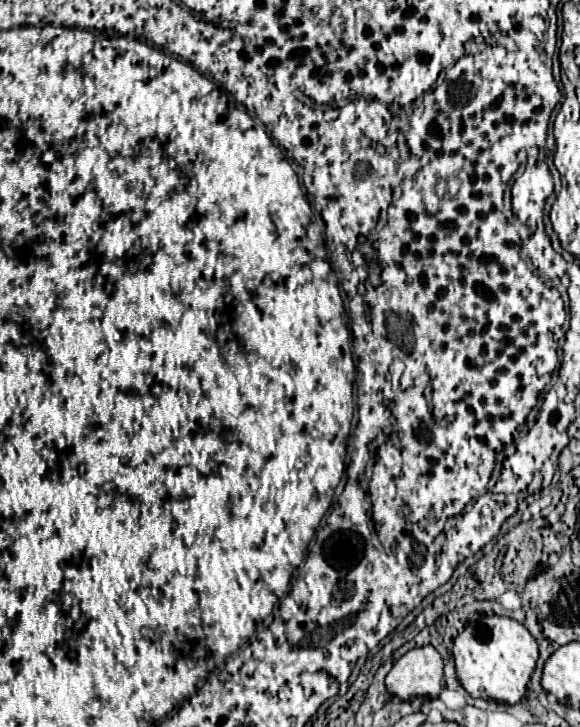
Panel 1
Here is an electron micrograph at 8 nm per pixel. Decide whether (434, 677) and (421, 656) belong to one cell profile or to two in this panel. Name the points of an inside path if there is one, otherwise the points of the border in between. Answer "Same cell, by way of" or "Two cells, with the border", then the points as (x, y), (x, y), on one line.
Same cell, by way of (426, 668)

